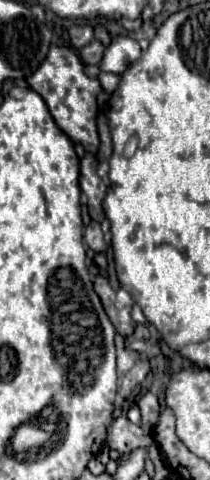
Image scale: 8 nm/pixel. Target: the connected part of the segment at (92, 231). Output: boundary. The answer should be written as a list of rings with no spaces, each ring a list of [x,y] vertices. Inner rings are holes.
[[[92,222],[92,224],[86,228],[86,232],[84,232],[84,240],[86,240],[86,244],[88,244],[94,252],[106,252],[104,234],[102,234],[98,222]]]

